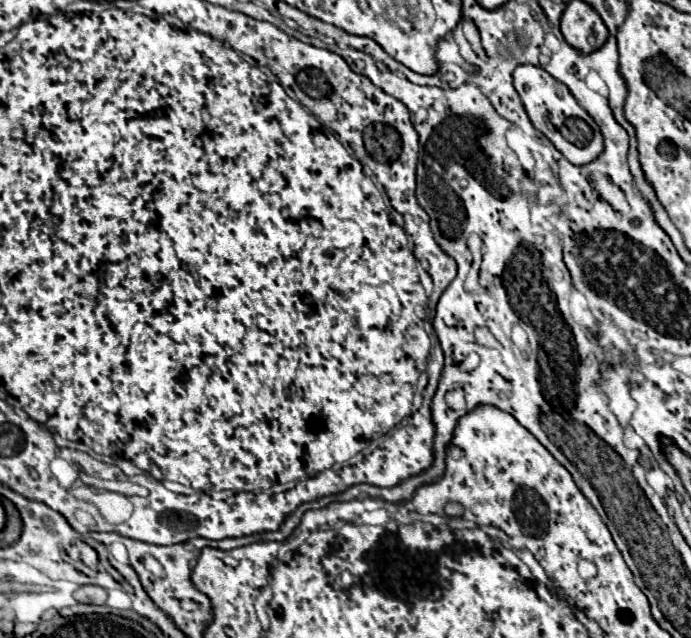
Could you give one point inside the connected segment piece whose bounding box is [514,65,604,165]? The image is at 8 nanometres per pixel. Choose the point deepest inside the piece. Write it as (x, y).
(552, 109)

